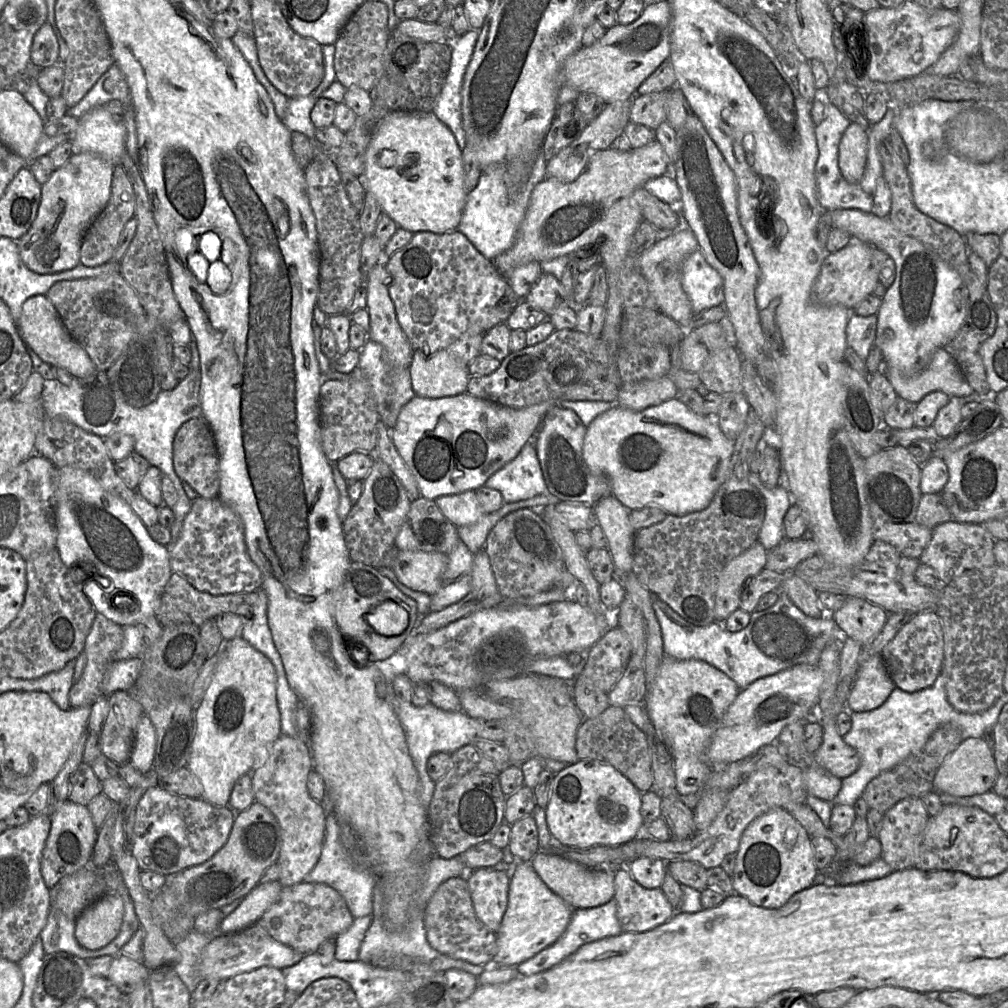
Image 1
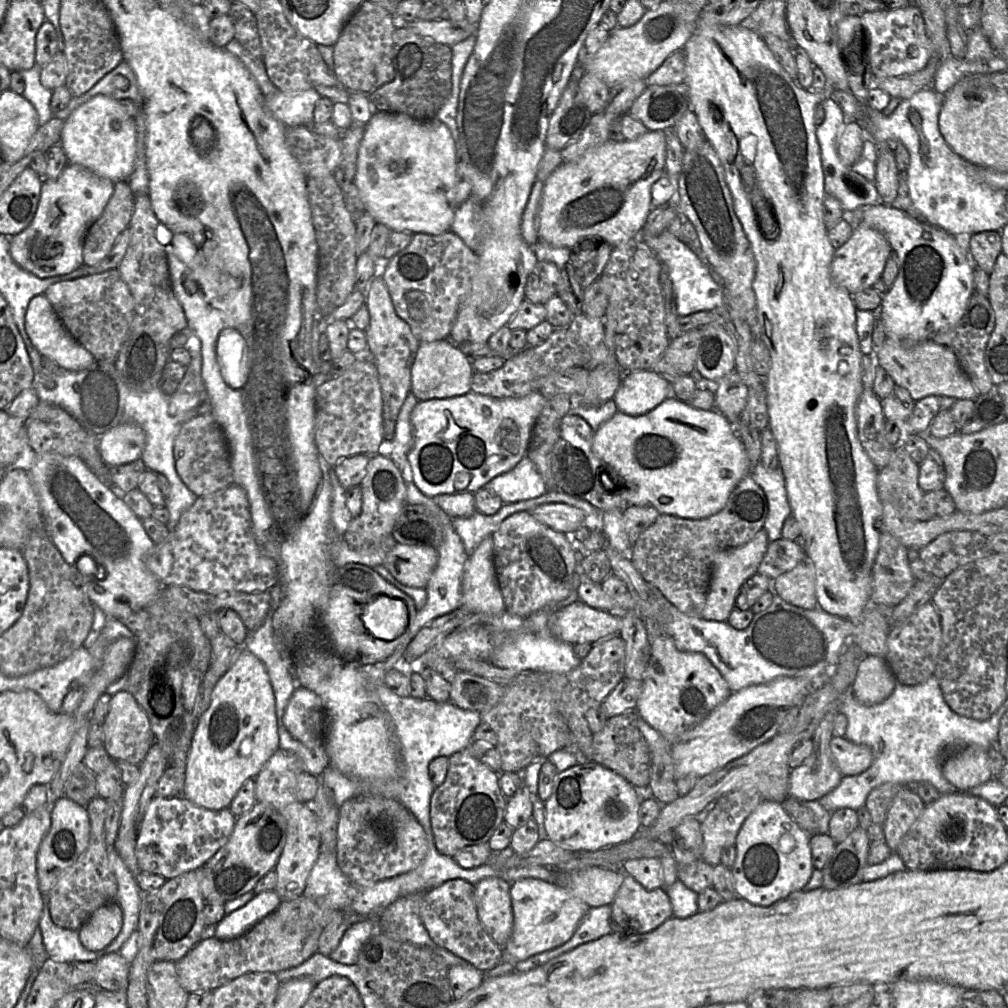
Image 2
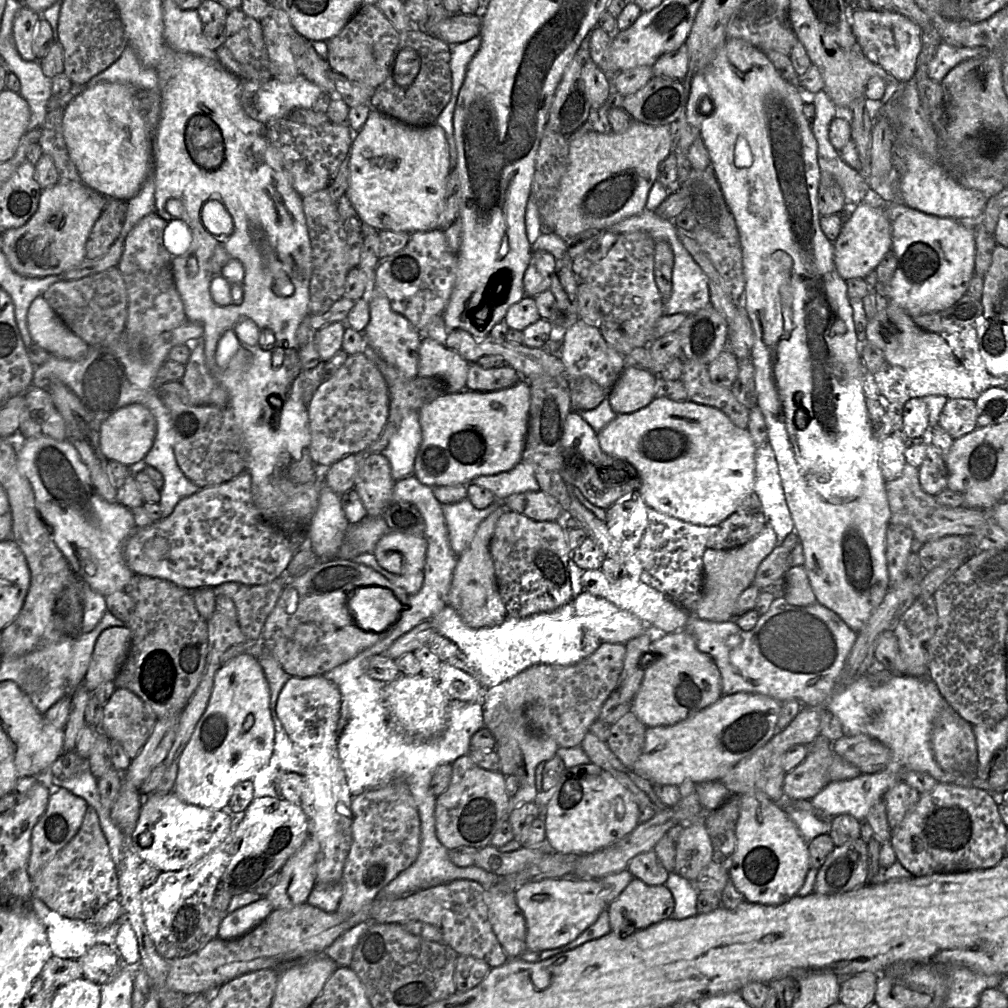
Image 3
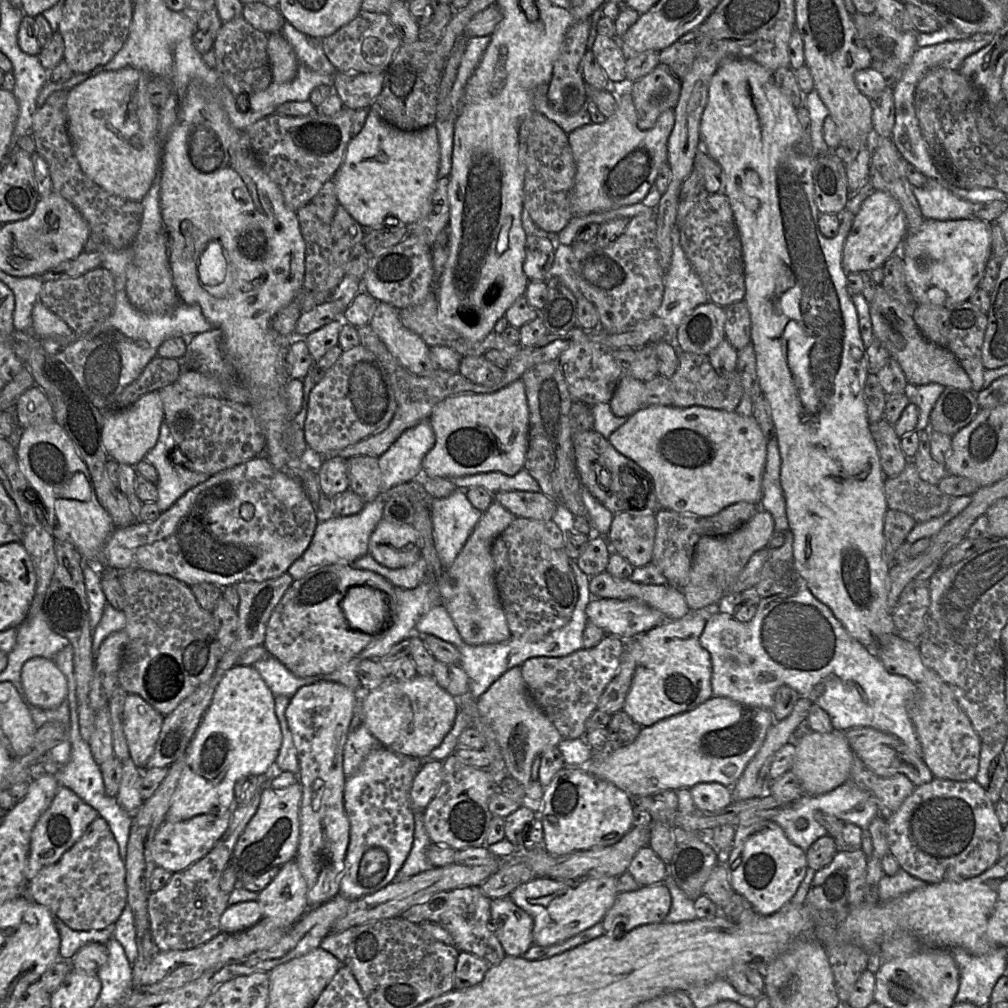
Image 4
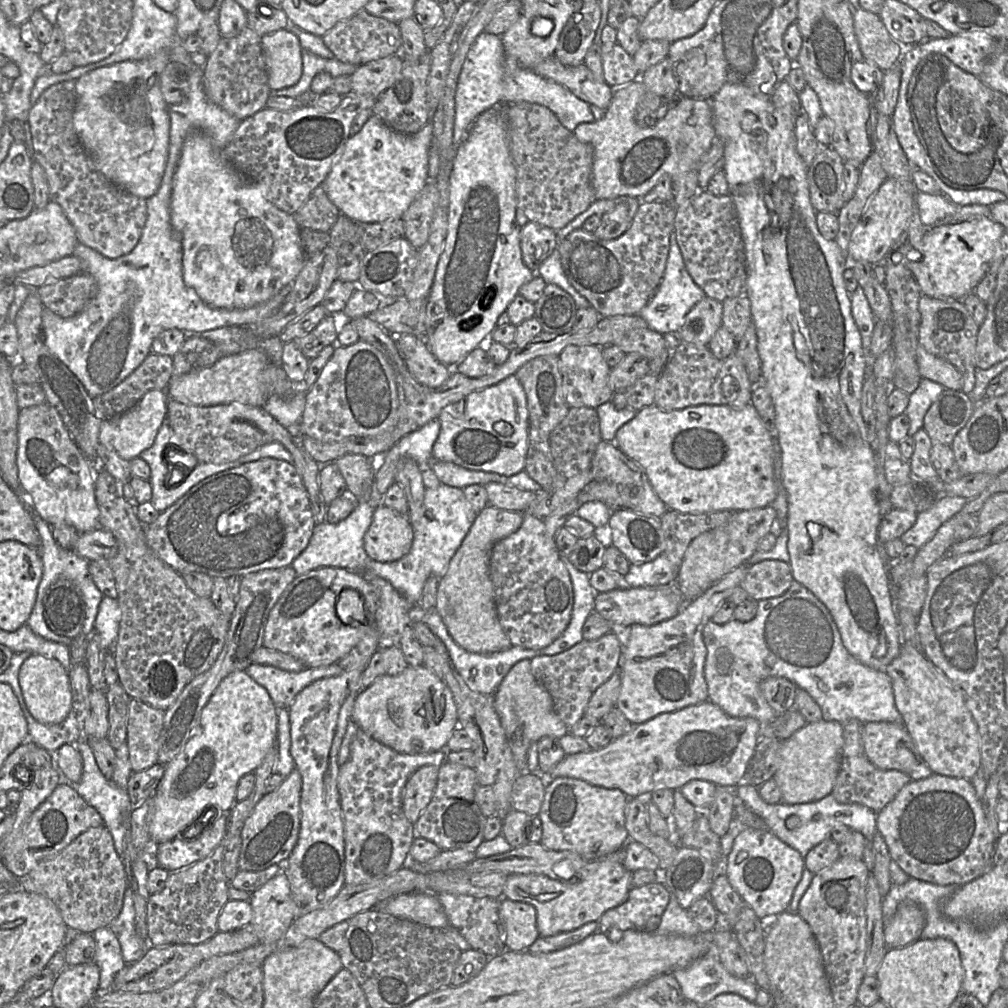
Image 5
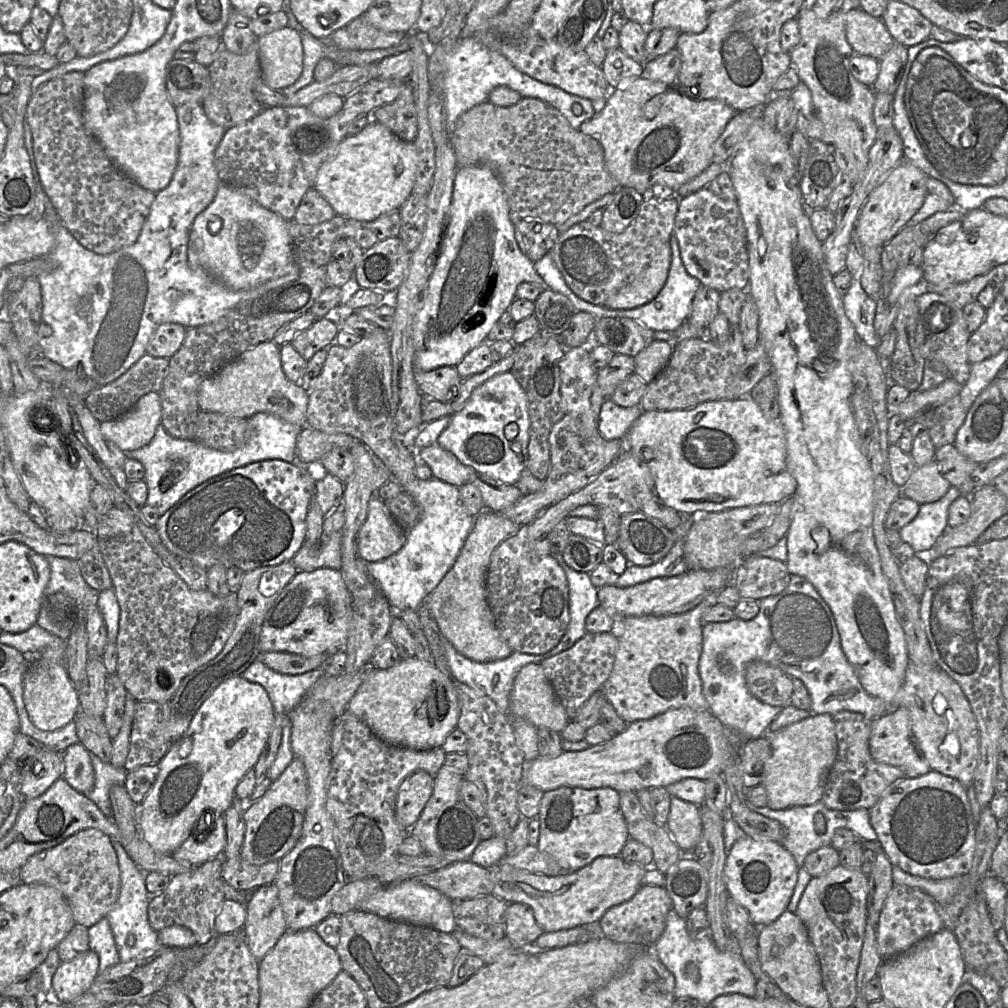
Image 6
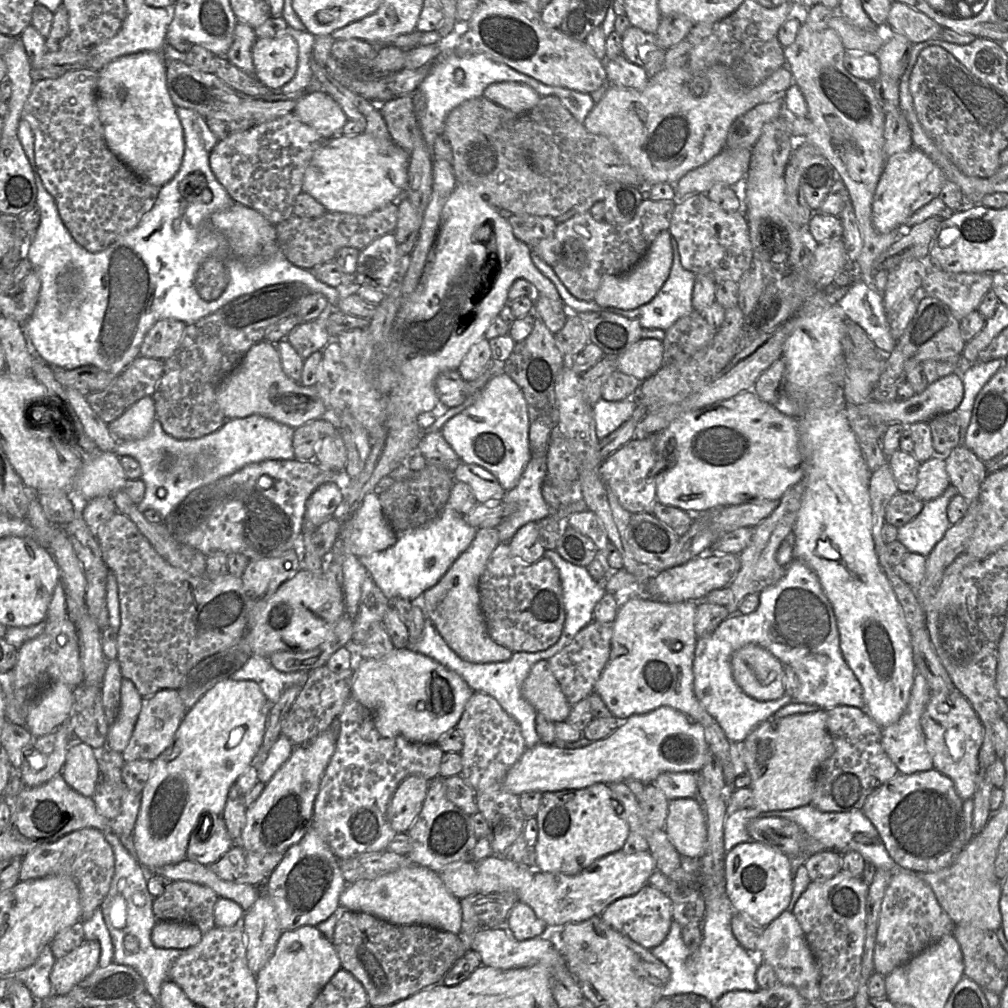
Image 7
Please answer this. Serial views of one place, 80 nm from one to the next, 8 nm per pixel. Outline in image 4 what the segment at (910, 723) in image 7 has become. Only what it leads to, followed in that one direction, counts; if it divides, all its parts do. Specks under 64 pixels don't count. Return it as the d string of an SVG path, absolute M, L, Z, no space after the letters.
M854 727L845 731L848 744L854 755L877 775L889 777L904 774L915 785L920 786L933 780L934 775L927 765L903 741L894 735L876 730L871 727Z

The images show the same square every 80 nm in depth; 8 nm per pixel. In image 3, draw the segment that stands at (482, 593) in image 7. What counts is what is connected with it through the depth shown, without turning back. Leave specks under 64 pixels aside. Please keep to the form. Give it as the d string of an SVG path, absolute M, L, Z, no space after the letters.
M511 510L503 512L491 539L490 552L508 618L525 620L573 602L567 531L558 522L539 522Z

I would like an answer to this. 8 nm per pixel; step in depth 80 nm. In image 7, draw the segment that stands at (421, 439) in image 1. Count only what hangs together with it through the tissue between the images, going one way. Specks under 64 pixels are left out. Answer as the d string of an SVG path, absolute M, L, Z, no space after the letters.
M504 372L491 377L475 403L450 419L441 432L462 462L486 469L506 491L517 485L532 457L527 402L520 387Z

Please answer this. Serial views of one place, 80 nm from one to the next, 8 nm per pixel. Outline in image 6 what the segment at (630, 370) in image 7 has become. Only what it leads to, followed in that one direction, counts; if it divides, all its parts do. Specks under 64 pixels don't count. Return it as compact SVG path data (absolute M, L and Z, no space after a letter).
M654 340L649 346L634 356L634 374L646 384L653 381L665 368L671 358L673 345Z

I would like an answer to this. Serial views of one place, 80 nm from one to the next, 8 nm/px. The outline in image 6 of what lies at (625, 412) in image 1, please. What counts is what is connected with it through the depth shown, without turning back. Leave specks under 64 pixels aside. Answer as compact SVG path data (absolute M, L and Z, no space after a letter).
M750 396L703 402L683 410L643 411L628 430L625 443L650 469L655 494L680 514L781 503L797 488L787 468L783 424L766 418Z

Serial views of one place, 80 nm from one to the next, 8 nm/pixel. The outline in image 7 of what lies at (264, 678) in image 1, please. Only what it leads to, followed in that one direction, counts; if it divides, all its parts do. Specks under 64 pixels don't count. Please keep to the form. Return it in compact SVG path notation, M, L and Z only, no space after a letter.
M228 679L217 683L208 692L206 692L190 710L187 711L171 745L152 761L150 777L141 793L141 806L132 837L137 853L137 861L147 871L156 870L165 865L175 864L187 859L187 847L191 833L193 833L194 830L196 830L196 832L200 832L207 821L216 821L219 816L222 816L230 787L236 783L239 777L251 766L253 759L263 744L271 705L272 704L267 700L260 686L256 682L250 680Z

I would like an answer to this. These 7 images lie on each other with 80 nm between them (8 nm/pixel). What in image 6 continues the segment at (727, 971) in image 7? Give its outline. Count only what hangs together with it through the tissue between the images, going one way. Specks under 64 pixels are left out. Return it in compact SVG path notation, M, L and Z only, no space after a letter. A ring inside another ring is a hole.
M674 908L667 914L665 930L660 939L647 949L675 977L675 998L694 998L706 1006L720 995L743 994L754 998L756 994L756 982L753 973L745 964L740 953L723 952L715 945L711 931L704 937L691 938L687 932L686 919L680 917ZM688 963L695 964L699 969L699 980L697 982L689 978L686 973Z

